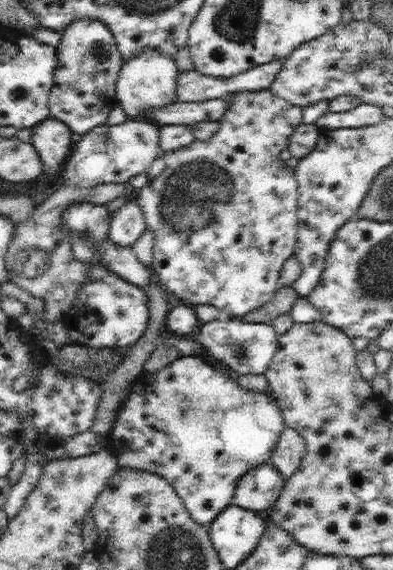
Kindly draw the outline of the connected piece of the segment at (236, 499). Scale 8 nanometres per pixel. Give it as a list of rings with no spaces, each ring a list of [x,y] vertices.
[[[267,460],[243,474],[231,502],[246,510],[267,510],[275,505],[285,483],[286,478]]]

